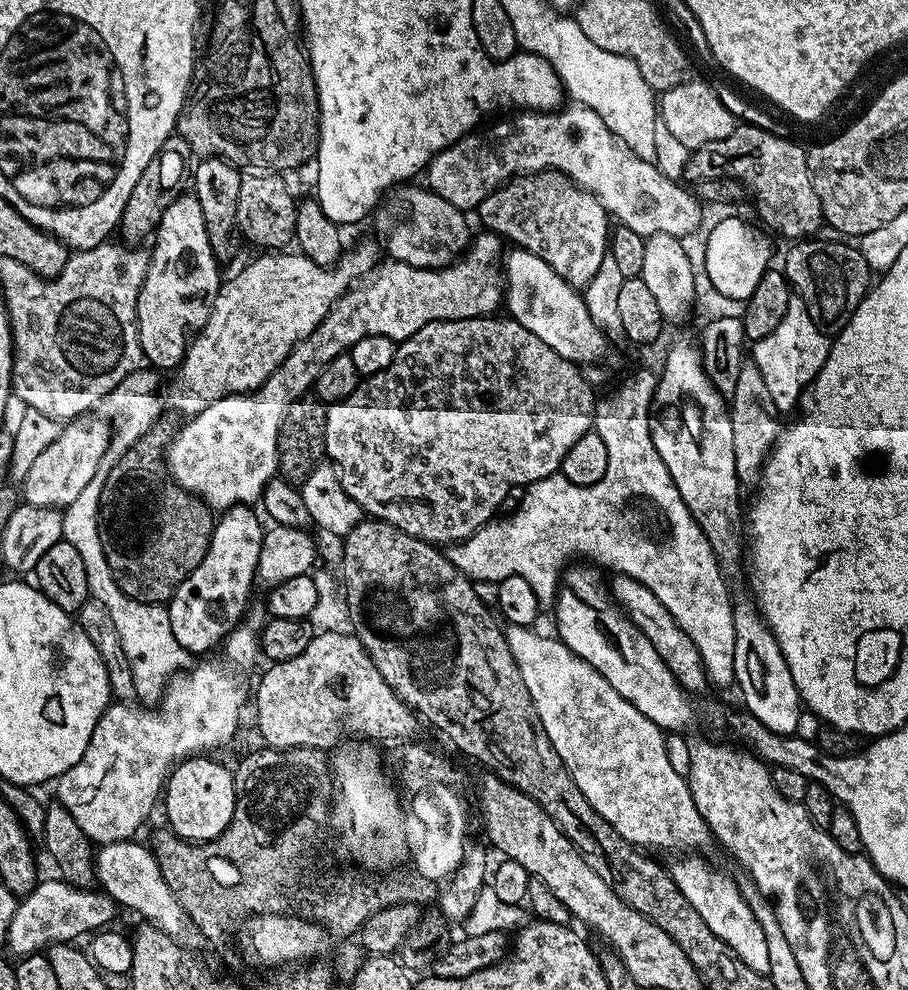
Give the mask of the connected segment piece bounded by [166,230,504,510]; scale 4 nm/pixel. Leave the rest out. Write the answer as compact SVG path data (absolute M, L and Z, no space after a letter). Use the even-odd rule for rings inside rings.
M480 232L461 258L444 268L414 267L386 260L361 277L260 388L222 398L184 422L180 433L175 433L166 445L170 457L166 464L168 475L177 486L199 496L213 510L227 510L235 504L255 505L263 497L268 481L278 472L276 443L282 422L291 413L292 404L315 387L322 370L334 358L345 355L369 335L390 338L399 344L432 321L489 316L501 307L502 276L497 269L494 271L494 263L497 265L503 257L504 242L494 232Z

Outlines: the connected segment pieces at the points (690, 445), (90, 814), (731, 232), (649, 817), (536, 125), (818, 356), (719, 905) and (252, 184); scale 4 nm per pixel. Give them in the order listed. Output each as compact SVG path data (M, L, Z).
M680 340L668 352L664 369L659 369L652 399L650 434L654 450L666 462L682 502L710 542L720 571L725 574L742 568L742 528L736 525L742 485L734 466L734 430L728 417L729 405L712 385L704 369L702 353L695 343Z
M241 622L241 623L237 624L235 630L233 630L232 633L230 633L228 635L227 640L224 641L224 643L222 645L222 651L224 651L224 660L208 660L208 659L212 659L212 658L204 658L204 659L201 659L204 661L202 661L201 664L197 666L197 668L189 667L187 670L181 670L181 671L177 672L176 675L173 676L171 680L169 680L168 685L164 687L164 694L163 694L163 696L161 696L159 705L155 710L153 710L151 707L148 707L148 706L137 706L135 703L132 703L132 702L112 702L112 703L109 703L108 709L105 710L105 712L102 714L102 718L100 719L100 721L97 722L97 724L94 726L94 734L92 735L92 737L90 738L90 742L86 746L86 750L82 754L82 758L78 762L74 762L74 766L70 766L70 770L66 770L64 773L62 773L62 775L60 775L58 778L58 783L55 785L55 787L57 786L57 788L56 788L57 794L55 794L55 795L58 797L58 800L64 805L66 810L68 810L70 812L70 814L73 815L74 821L78 822L78 824L80 825L82 830L85 831L86 835L89 837L89 839L91 841L95 842L97 845L100 845L100 846L103 844L108 844L108 843L116 843L119 840L131 841L133 839L133 837L136 836L135 832L138 831L139 828L142 827L143 824L147 822L148 815L150 815L152 812L152 807L154 807L155 804L157 806L158 801L161 799L161 796L162 796L162 789L165 787L166 781L167 781L174 765L177 762L195 757L197 754L211 753L211 752L208 752L211 750L211 748L220 748L223 746L223 744L228 744L231 742L232 739L235 738L236 727L238 727L240 724L240 711L243 710L244 703L246 703L247 700L249 703L249 700L250 700L250 680L249 680L249 684L248 684L248 671L250 671L251 668L255 666L256 656L257 656L257 660L258 660L258 653L260 652L260 633L258 631L257 625L254 626L254 625L248 624L248 623L249 622Z
M734 216L718 221L709 232L704 246L704 270L711 286L724 298L743 302L754 292L754 287L771 265L772 246L768 235Z
M509 623L504 628L504 637L510 646L510 654L514 654L516 665L522 674L522 682L526 682L526 690L530 690L534 710L538 710L538 718L542 718L542 730L546 734L546 738L550 738L550 746L554 746L558 758L562 758L562 766L566 766L570 778L574 778L574 784L578 786L578 790L582 790L586 802L590 802L590 806L594 806L594 810L598 810L598 814L602 814L602 818L606 818L606 822L610 822L610 826L614 826L614 830L618 830L618 834L622 834L622 838L626 838L641 850L657 848L660 852L680 852L676 854L688 854L693 850L700 850L700 847L710 840L708 823L702 818L702 814L698 814L698 806L694 806L694 798L688 789L687 779L680 776L678 770L674 770L672 759L668 756L668 741L665 733L654 722L650 722L650 718L646 718L646 714L642 714L642 710L634 710L634 706L630 706L630 702L626 702L626 698L622 698L622 694L618 694L618 690L614 690L614 686L610 686L610 682L606 682L606 678L602 678L602 674L598 674L598 670L594 670L594 666L590 666L582 658L578 658L578 654L570 651L555 635L539 636L535 632L536 630L532 626Z
M583 106L565 107L554 112L529 112L517 111L516 116L509 120L500 120L488 136L476 136L469 134L456 141L449 148L443 148L428 164L426 169L427 187L437 192L446 202L458 206L462 210L479 209L481 202L496 188L507 184L513 176L525 172L560 172L563 176L569 176L579 188L585 188L590 194L602 202L602 206L613 217L616 216L621 225L634 230L635 234L645 238L658 234L670 234L681 238L688 235L700 224L700 209L702 204L693 196L693 193L675 184L664 172L659 172L657 166L651 160L643 160L634 154L626 145L618 139L613 132L594 114L594 110Z
M793 295L792 301L786 306L786 318L778 322L778 330L774 330L774 334L766 334L766 338L755 341L750 348L751 363L758 366L758 374L762 374L766 390L770 390L772 405L777 413L791 413L799 405L804 389L818 374L818 370L822 370L829 347L829 333L821 332L810 318L802 298Z
M688 854L676 865L671 865L670 871L678 890L702 914L702 922L726 942L750 966L750 970L767 973L770 970L770 950L766 948L766 934L762 934L762 926L758 926L758 918L750 910L750 906L740 893L739 883L731 880L720 868L715 868L708 860L703 860L700 854Z
M266 168L241 171L236 223L241 237L257 240L264 250L284 250L295 241L297 198L292 197L281 173Z

